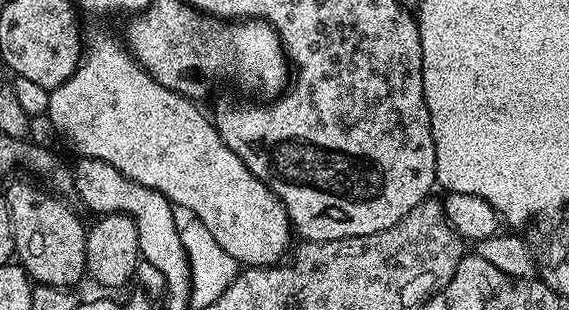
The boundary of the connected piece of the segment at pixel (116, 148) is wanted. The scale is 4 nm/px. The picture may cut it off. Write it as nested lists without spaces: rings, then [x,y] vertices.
[[[100,34],[87,39],[86,53],[80,65],[58,89],[48,95],[48,115],[57,135],[64,138],[79,153],[79,157],[102,160],[130,180],[151,190],[162,192],[173,207],[189,210],[195,221],[206,224],[214,240],[234,256],[238,264],[250,266],[275,266],[285,257],[288,241],[294,238],[292,221],[286,208],[269,186],[262,184],[250,168],[222,140],[215,121],[199,110],[193,99],[175,94],[170,88],[158,84],[150,72],[141,68],[119,37]]]

